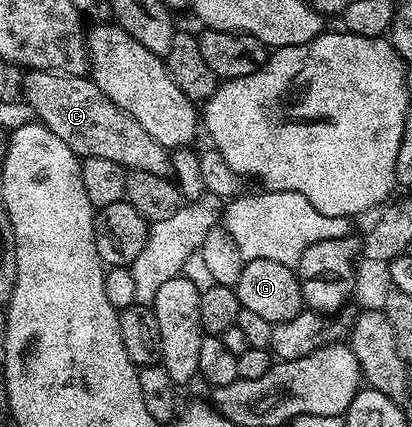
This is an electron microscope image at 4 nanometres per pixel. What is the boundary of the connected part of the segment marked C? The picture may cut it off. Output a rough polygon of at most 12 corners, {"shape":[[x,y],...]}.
{"shape":[[30,70],[25,98],[71,152],[168,175],[171,154],[92,77]]}

